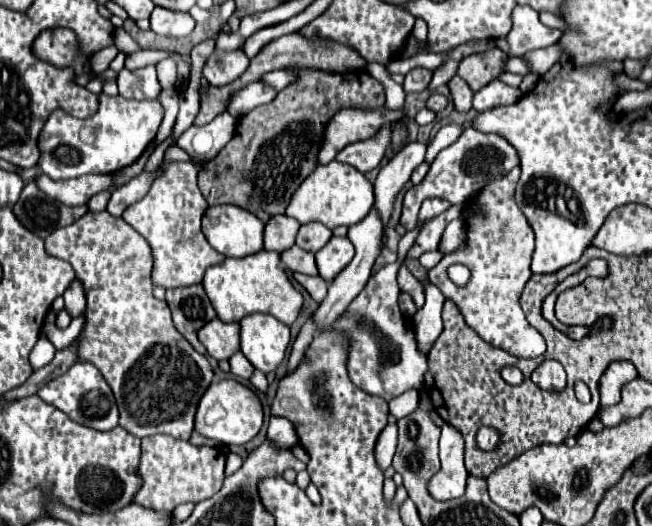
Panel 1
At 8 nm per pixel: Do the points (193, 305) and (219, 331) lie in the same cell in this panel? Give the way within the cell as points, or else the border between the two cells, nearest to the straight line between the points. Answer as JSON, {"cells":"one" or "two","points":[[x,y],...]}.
{"cells":"two","points":[[207,355],[206,347],[198,340],[197,333],[202,326],[205,326],[210,320],[217,317]]}

